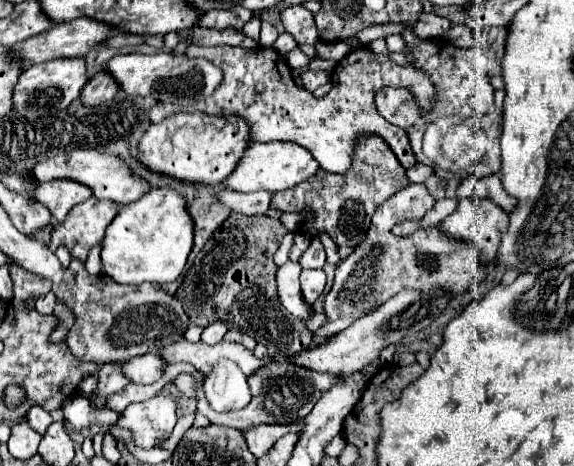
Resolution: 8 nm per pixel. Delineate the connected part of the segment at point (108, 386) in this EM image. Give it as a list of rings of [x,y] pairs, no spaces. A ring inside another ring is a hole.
[[[110,362],[110,364],[102,364],[100,372],[98,372],[98,388],[96,388],[96,398],[92,398],[92,402],[96,406],[104,406],[106,398],[114,392],[124,390],[128,384],[132,384],[132,380],[122,372],[124,362]]]

